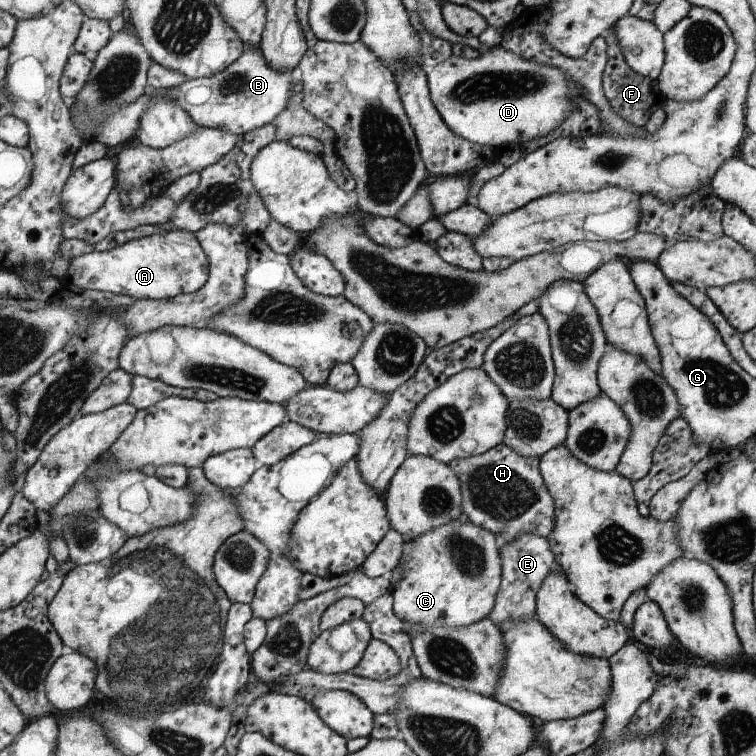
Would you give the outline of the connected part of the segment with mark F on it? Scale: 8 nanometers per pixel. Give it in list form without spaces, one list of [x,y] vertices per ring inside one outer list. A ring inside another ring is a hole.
[[[615,27],[605,32],[604,37],[608,42],[608,67],[604,72],[603,86],[605,94],[613,106],[613,110],[627,120],[629,124],[642,128],[651,120],[653,112],[657,108],[663,108],[663,97],[660,95],[660,89],[657,88],[655,82],[649,77],[643,76],[641,73],[635,72],[629,66],[628,60],[617,36],[615,36]]]

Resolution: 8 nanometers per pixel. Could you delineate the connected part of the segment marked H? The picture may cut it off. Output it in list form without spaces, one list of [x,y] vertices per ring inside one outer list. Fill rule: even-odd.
[[[504,442],[482,455],[450,462],[461,481],[465,518],[495,534],[501,543],[519,540],[523,534],[551,536],[557,509],[541,469],[541,458],[526,457]]]

